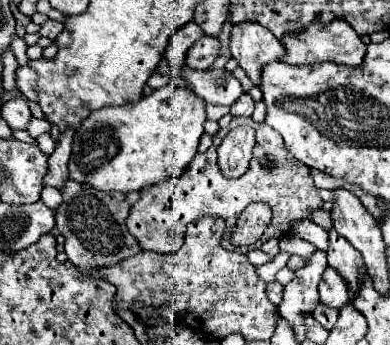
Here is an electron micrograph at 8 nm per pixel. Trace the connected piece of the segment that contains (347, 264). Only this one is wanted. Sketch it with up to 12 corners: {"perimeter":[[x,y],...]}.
{"perimeter":[[330,229],[328,265],[346,281],[352,303],[364,271],[360,253]]}

